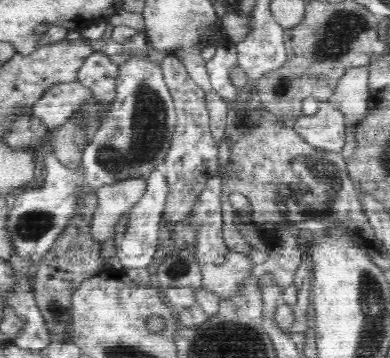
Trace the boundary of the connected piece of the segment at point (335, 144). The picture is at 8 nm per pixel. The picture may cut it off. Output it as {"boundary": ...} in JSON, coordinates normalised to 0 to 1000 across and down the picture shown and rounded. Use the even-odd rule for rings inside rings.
{"boundary":[[[846,279],[818,282],[808,318],[769,318],[744,349],[782,397],[815,416],[869,427],[885,402],[890,335]]]}

